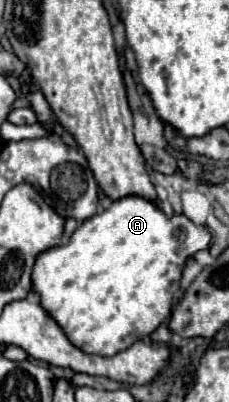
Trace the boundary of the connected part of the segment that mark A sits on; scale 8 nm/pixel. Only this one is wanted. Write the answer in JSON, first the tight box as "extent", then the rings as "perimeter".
{"extent":[33,196,211,356],"perimeter":[[[125,196],[101,214],[83,220],[69,242],[39,254],[33,268],[33,290],[41,294],[41,306],[59,322],[75,346],[89,354],[113,356],[153,334],[171,316],[173,296],[181,290],[187,260],[201,250],[209,250],[211,238],[207,226],[193,224],[185,214],[167,216],[163,208],[147,198]]]}

